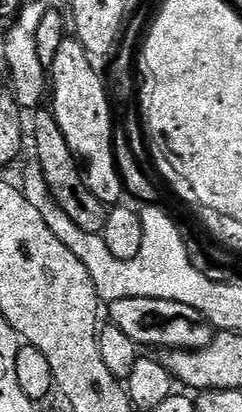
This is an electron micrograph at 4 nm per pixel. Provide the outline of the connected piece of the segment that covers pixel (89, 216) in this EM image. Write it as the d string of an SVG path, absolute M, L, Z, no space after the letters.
M48 110L38 112L37 152L34 160L40 165L42 174L46 178L46 186L50 186L50 194L54 194L58 206L62 206L64 213L78 227L86 230L86 234L101 235L106 226L109 205L103 204L101 200L94 198L94 194L90 194L84 181L80 161L72 153L70 146L66 146L66 134L62 134L62 126L58 126L58 122Z

